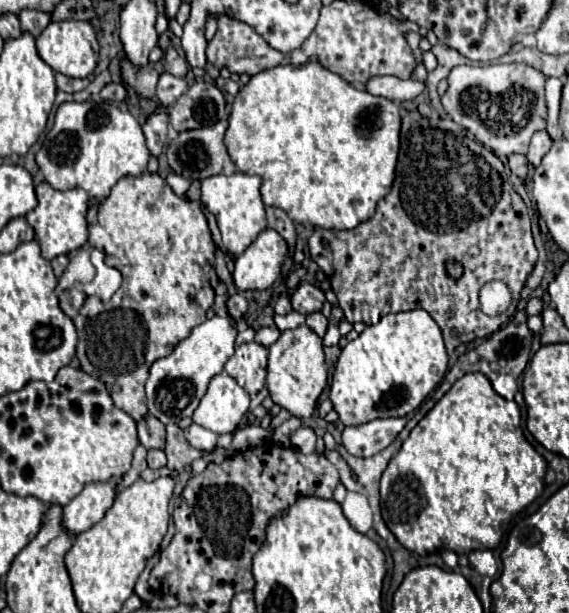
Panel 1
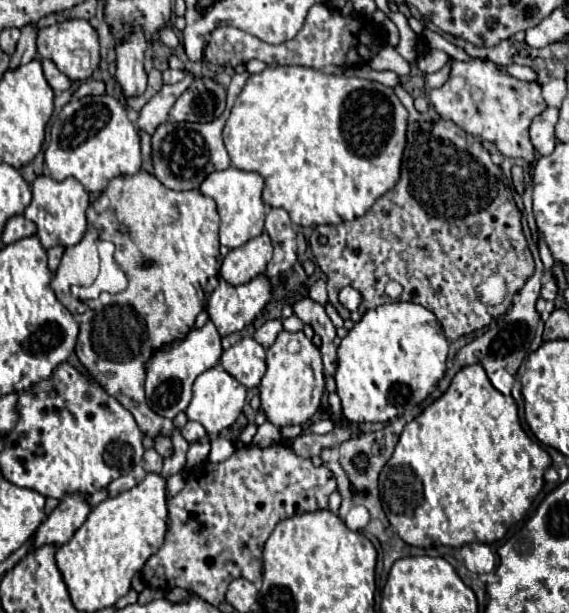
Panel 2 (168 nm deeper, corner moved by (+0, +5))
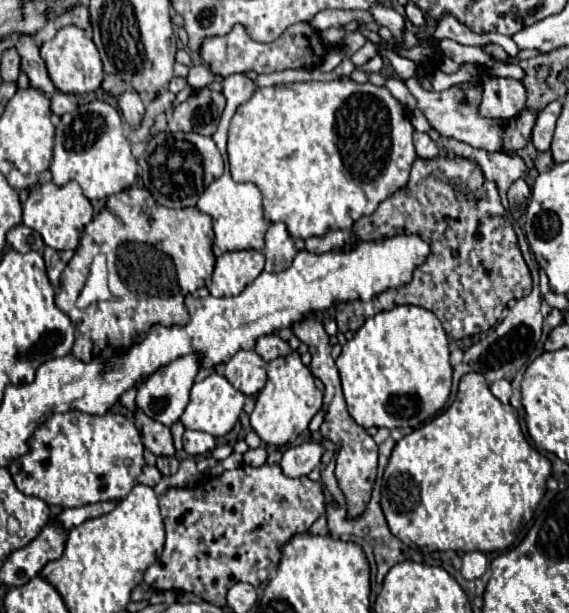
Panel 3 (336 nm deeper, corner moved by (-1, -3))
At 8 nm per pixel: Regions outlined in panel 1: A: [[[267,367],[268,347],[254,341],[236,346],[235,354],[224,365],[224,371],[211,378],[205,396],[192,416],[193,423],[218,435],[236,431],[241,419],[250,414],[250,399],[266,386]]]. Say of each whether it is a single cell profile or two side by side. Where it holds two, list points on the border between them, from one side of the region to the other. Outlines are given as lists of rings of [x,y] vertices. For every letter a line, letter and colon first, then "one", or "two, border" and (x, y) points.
A: two, border (224, 371), (238, 383), (251, 397)

